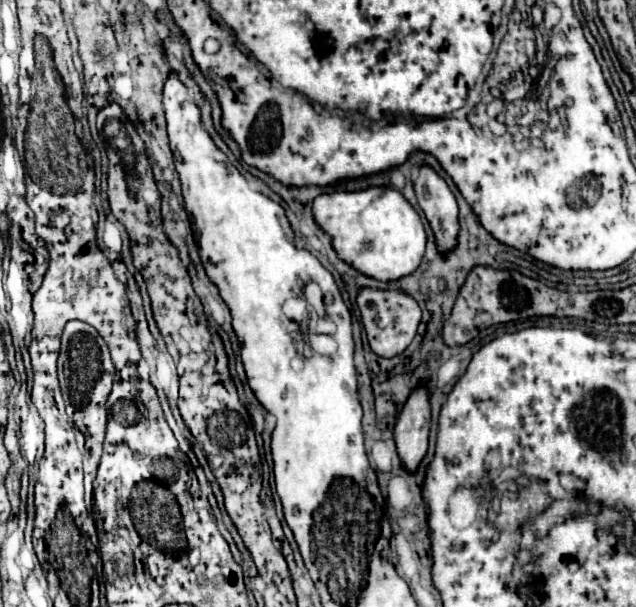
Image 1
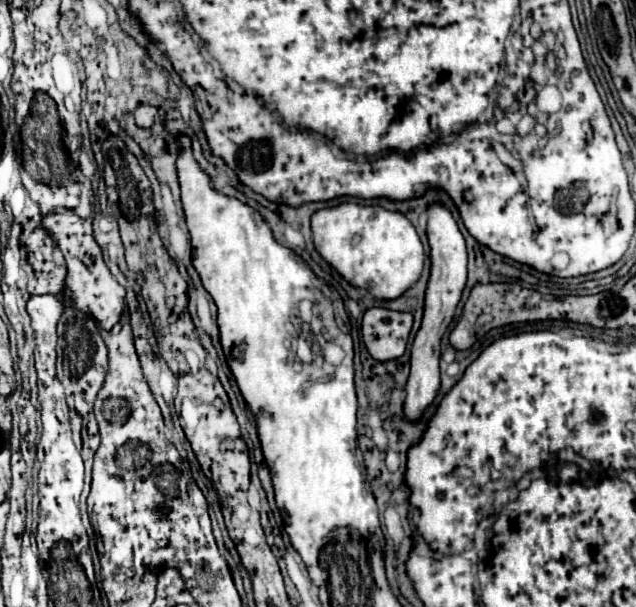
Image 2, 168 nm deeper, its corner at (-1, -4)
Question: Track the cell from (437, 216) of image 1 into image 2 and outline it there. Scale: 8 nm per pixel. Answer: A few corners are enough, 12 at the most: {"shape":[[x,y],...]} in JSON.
{"shape":[[427,209],[431,277],[411,347],[405,417],[439,391],[439,345],[467,281],[465,239]]}

